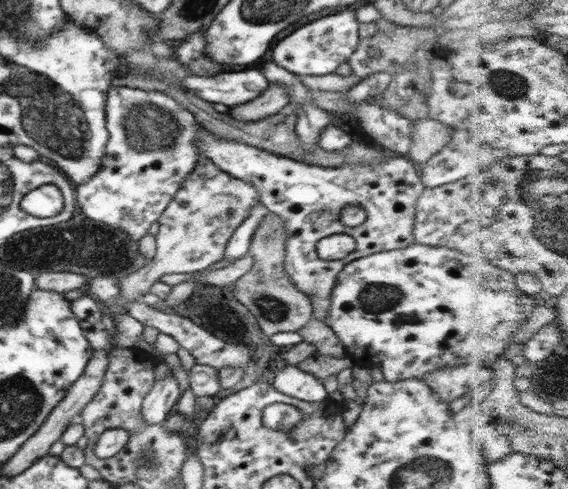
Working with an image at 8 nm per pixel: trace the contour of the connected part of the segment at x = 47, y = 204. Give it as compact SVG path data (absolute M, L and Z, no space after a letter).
M42 185L25 194L19 205L32 216L50 218L63 209L63 194L56 185Z

